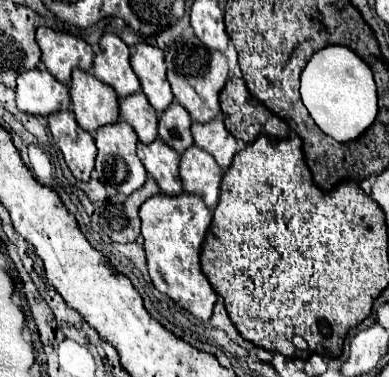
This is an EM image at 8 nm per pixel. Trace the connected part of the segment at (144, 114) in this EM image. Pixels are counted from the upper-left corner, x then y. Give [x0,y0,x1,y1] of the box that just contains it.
[120,92,156,144]

